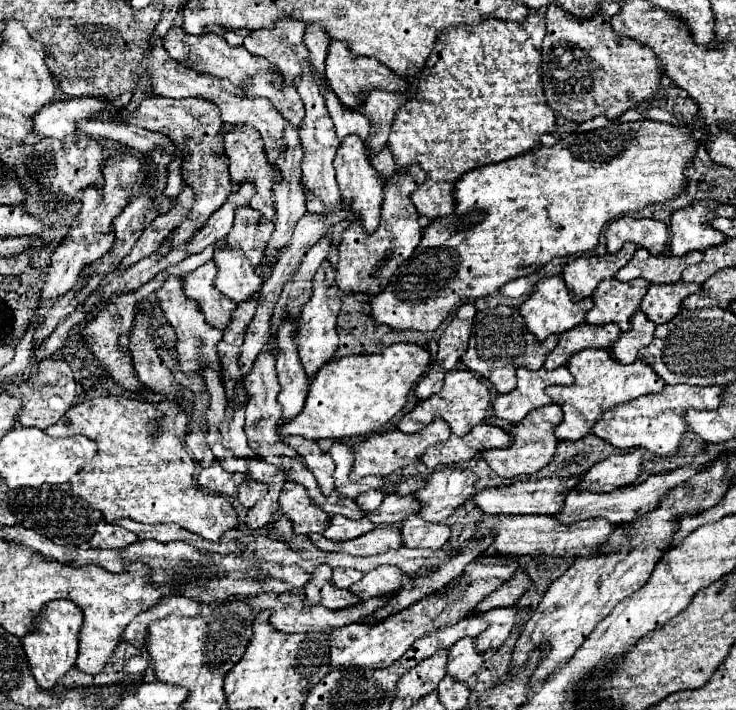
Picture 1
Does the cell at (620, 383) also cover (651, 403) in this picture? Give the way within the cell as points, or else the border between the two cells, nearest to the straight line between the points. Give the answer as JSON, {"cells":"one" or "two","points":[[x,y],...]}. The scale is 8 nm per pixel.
{"cells":"two","points":[[599,417],[604,412],[617,407],[618,404],[625,404],[627,401],[651,394],[653,391],[661,392],[665,383]]}

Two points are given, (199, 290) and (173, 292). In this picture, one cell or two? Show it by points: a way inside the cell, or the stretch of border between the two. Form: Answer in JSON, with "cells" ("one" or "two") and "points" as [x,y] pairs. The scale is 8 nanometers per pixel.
{"cells":"two","points":[[181,279],[186,296],[194,299],[195,303],[199,304],[199,311],[203,312],[203,317],[207,320],[207,323],[214,327]]}

